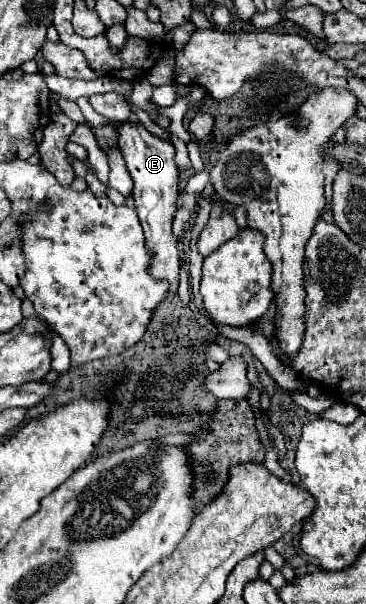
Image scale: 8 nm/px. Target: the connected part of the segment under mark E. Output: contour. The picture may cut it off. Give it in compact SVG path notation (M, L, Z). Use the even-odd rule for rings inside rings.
M123 121L117 125L119 131L119 149L123 151L127 169L133 177L133 199L135 199L135 209L139 213L139 221L145 231L147 239L147 249L153 251L153 261L151 261L151 275L157 279L167 279L171 283L171 295L177 291L179 285L179 249L177 249L177 239L173 237L171 223L175 215L175 199L177 199L177 177L179 169L175 163L175 147L171 141L161 139L145 129L143 123L139 121Z

